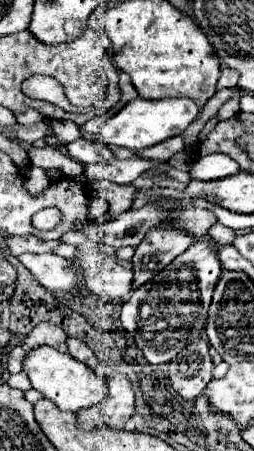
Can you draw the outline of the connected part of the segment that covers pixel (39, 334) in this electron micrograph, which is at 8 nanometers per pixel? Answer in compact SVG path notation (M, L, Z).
M42 322L38 324L24 340L24 348L26 350L34 350L38 346L52 346L60 352L66 352L66 332L54 324L48 324L48 322Z

